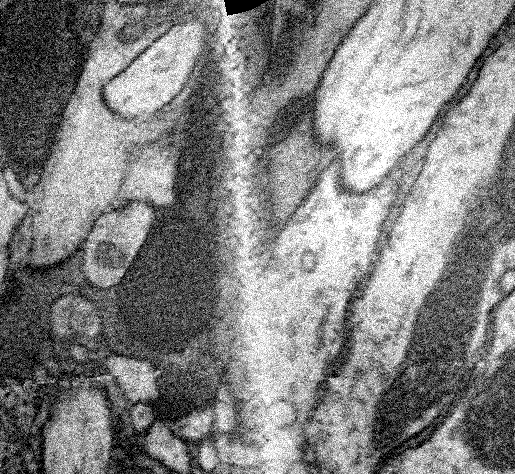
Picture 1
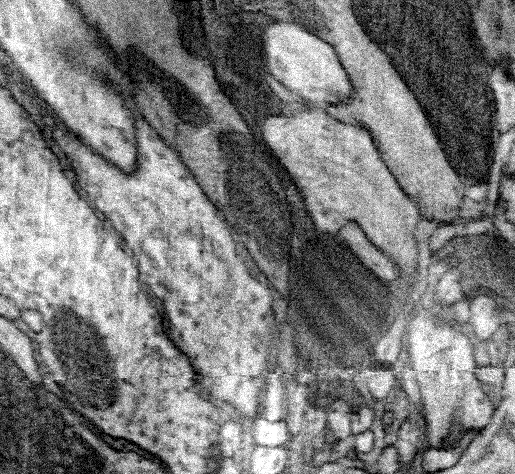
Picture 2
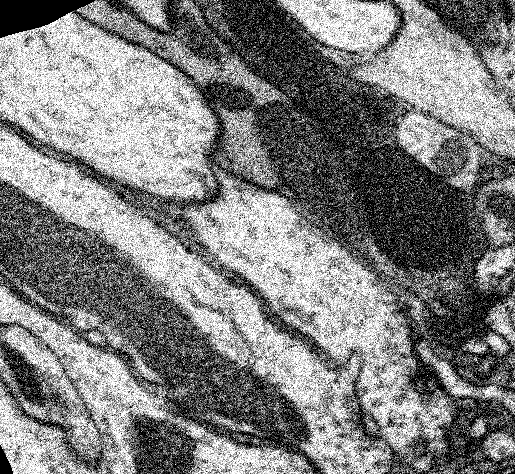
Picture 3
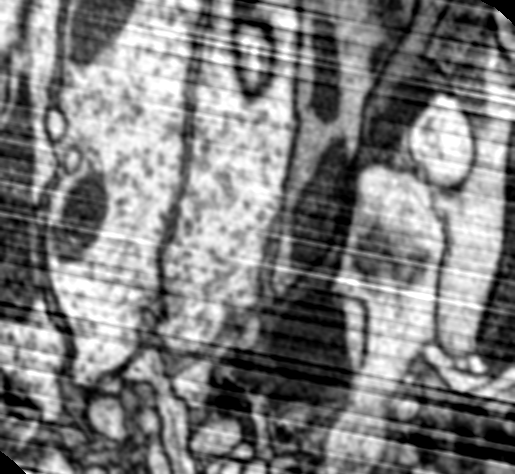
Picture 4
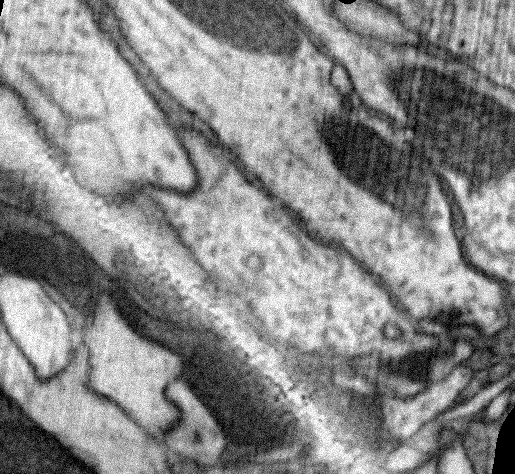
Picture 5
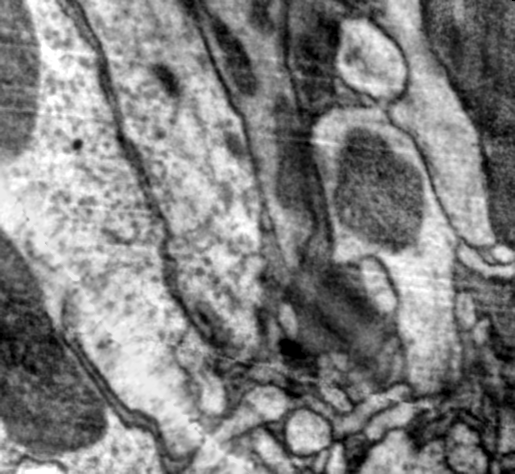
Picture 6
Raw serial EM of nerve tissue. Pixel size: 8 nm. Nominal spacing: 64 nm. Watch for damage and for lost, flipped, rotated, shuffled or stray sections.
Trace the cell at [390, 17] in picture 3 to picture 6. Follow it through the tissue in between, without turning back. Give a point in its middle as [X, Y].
[365, 58]

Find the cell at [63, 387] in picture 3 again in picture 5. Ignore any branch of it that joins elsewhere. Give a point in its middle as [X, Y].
[366, 18]

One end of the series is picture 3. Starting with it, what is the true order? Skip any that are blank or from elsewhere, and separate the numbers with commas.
3, 1, 5, 2, 4, 6

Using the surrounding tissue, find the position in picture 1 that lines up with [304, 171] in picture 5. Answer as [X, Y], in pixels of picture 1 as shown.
[410, 278]

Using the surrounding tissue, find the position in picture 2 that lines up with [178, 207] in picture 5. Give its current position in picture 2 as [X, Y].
[162, 171]

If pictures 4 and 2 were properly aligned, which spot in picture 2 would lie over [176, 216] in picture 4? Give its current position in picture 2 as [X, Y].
[151, 293]

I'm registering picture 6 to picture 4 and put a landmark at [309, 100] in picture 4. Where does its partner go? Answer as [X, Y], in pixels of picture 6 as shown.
[238, 93]

